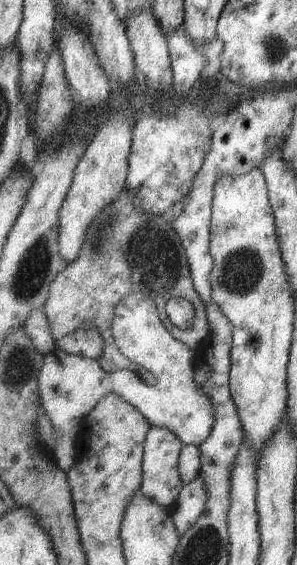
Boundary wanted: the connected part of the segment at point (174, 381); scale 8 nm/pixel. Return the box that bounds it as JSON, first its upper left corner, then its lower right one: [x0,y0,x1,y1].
[39,292,217,473]

